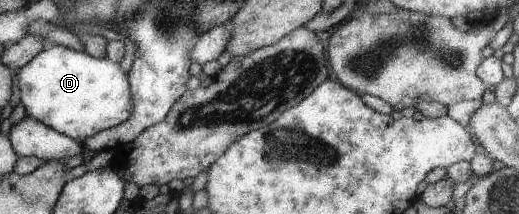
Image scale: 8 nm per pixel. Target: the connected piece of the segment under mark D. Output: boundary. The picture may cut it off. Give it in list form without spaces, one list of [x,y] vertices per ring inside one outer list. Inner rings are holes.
[[[49,45],[47,46],[33,61],[30,61],[20,69],[18,74],[18,88],[20,90],[20,103],[25,105],[27,109],[27,115],[39,119],[43,123],[49,125],[49,127],[55,128],[59,133],[70,136],[73,139],[83,139],[89,136],[98,134],[101,130],[106,130],[107,128],[118,126],[119,123],[126,122],[130,118],[133,109],[132,96],[130,95],[130,87],[127,87],[127,77],[125,73],[119,67],[118,63],[113,60],[109,60],[105,57],[97,59],[97,57],[89,55],[85,51],[77,51],[72,48],[66,47],[65,45]]]

